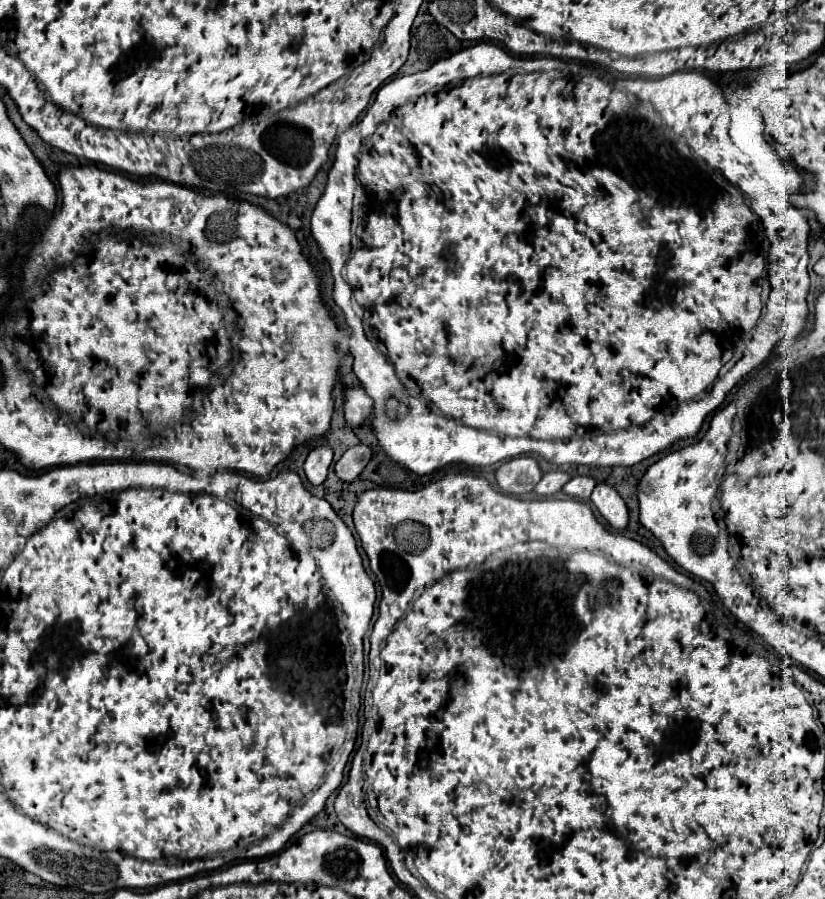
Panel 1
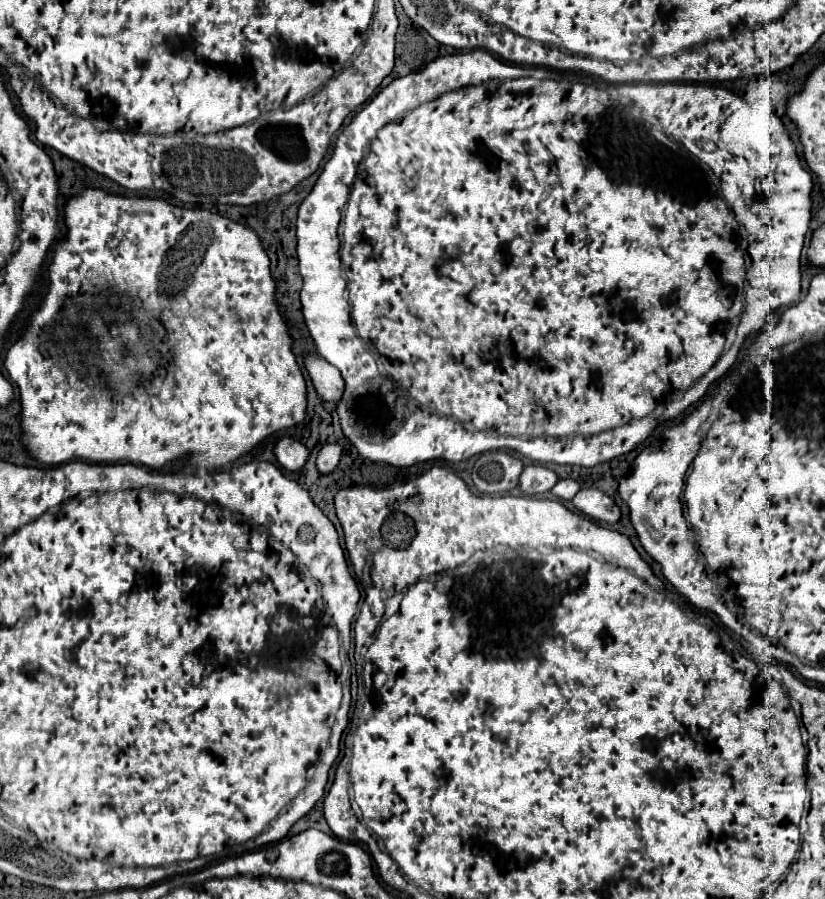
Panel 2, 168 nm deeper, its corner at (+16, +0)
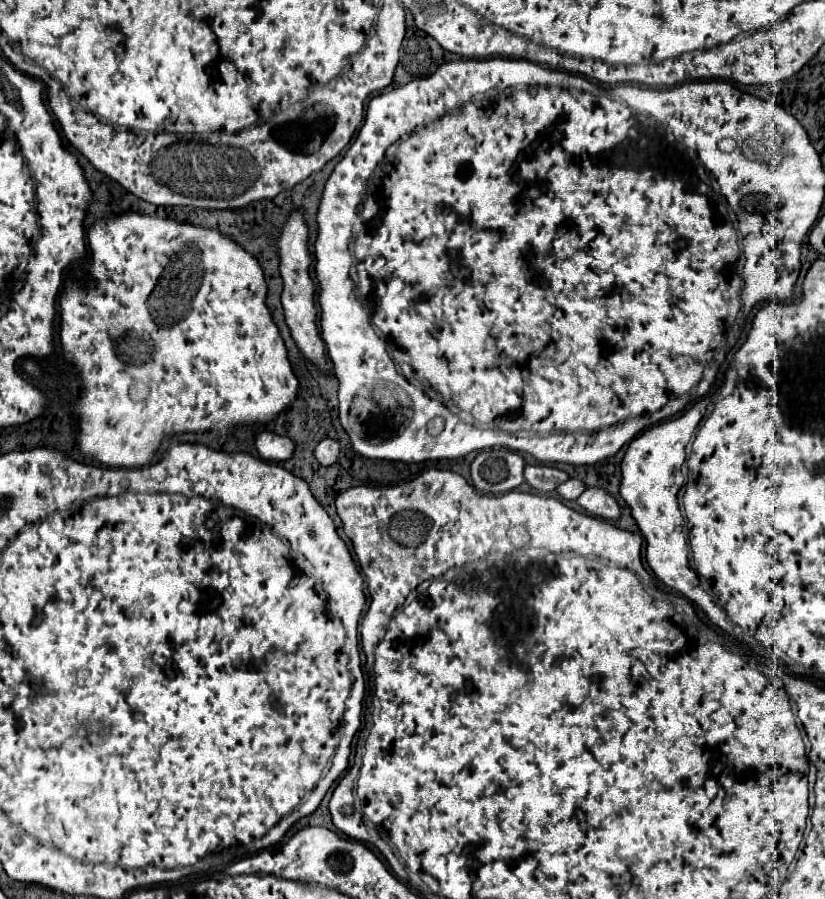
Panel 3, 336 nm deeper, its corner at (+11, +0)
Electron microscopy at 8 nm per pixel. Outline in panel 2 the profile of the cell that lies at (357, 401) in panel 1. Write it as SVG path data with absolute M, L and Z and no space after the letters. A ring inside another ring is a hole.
M306 357L306 369L310 373L310 379L318 391L318 395L324 401L338 403L344 393L344 379L336 367L328 365L320 357Z

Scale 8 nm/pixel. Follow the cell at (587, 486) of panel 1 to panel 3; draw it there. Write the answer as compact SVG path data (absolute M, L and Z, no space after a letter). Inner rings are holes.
M567 479L565 483L561 483L561 485L557 487L557 493L559 493L563 499L577 499L583 491L585 491L585 485L583 485L583 481L579 481L579 479Z

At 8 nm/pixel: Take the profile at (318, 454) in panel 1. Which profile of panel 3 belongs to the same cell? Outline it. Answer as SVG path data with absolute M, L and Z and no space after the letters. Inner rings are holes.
M261 431L255 435L257 453L267 461L287 461L293 455L295 443L289 437L281 437L271 431Z

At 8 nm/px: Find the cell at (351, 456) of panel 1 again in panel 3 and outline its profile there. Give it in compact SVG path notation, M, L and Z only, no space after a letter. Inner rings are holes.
M323 439L317 447L315 447L315 457L323 467L329 467L337 461L339 455L339 441L335 439Z

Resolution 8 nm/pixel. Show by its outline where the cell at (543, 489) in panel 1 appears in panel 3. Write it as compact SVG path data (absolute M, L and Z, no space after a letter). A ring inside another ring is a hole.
M527 465L525 467L525 481L533 489L543 491L543 493L557 489L565 479L569 479L569 475L551 465Z

